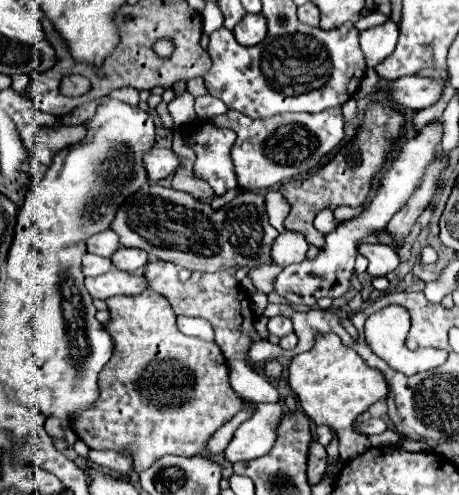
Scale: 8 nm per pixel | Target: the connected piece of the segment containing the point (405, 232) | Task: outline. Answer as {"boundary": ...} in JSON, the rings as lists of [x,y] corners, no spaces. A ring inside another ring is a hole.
{"boundary":[[[437,156],[435,162],[431,164],[431,168],[427,168],[427,178],[423,178],[423,184],[419,186],[419,192],[415,192],[415,196],[405,204],[405,208],[401,208],[401,212],[397,212],[393,216],[393,220],[387,224],[387,232],[393,238],[395,248],[403,246],[403,242],[409,236],[415,220],[421,216],[427,202],[431,200],[431,196],[433,196],[433,192],[437,188],[435,180],[437,180],[441,170],[443,170],[443,164],[441,164],[441,160]]]}

